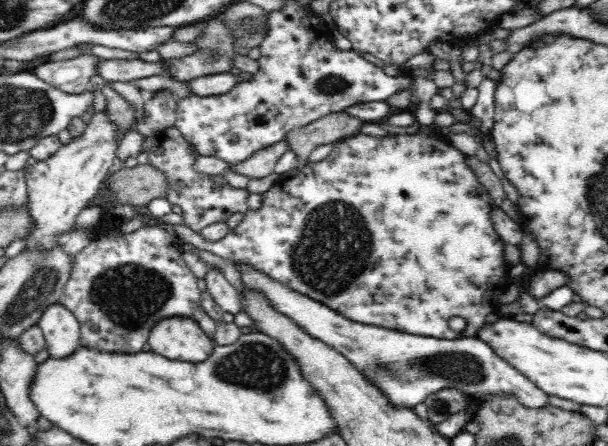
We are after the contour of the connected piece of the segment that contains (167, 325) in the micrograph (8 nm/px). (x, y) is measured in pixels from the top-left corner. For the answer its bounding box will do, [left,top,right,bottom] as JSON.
[151,318,216,363]

